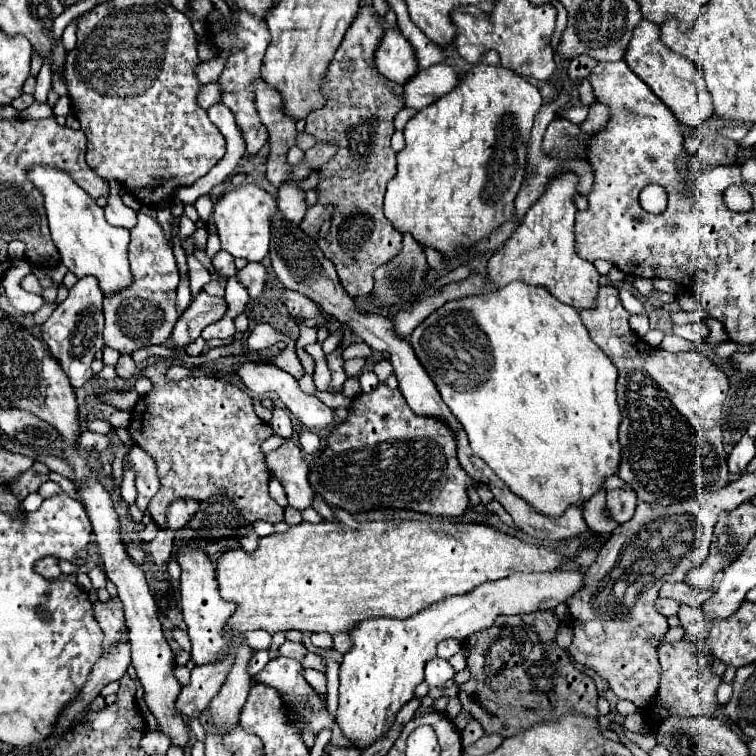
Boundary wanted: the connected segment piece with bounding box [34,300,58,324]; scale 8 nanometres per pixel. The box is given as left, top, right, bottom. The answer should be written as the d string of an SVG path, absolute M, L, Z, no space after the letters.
M54 300L54 302L44 302L42 308L34 314L34 322L36 322L36 324L42 324L42 322L44 322L44 320L46 320L54 310L56 310L56 306L58 306L56 300Z

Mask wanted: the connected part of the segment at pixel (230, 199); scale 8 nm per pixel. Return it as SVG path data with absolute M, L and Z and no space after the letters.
M246 184L232 192L226 192L214 206L212 222L216 224L222 250L234 258L246 258L248 262L262 262L270 250L272 240L272 216L276 214L276 196L266 192L258 184Z

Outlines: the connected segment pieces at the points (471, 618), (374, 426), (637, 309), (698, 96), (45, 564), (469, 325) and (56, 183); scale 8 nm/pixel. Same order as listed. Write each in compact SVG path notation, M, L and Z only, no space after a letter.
M552 570L552 572L516 572L510 574L504 580L486 582L484 586L478 586L472 590L472 594L464 596L452 596L444 602L438 602L436 606L430 606L428 610L422 610L420 614L408 618L408 620L392 620L392 618L368 618L358 624L354 624L348 630L348 636L352 638L350 650L344 654L342 666L340 666L340 704L336 712L336 722L342 726L344 736L352 738L352 742L358 748L368 748L374 740L382 738L388 728L392 726L398 710L412 700L414 688L424 680L424 666L426 662L436 656L436 646L442 640L456 638L464 640L472 632L486 630L492 626L492 620L500 614L528 614L536 610L554 610L560 602L566 602L570 596L574 596L580 588L584 588L584 572L580 570Z
M386 384L354 398L350 416L344 424L332 430L326 450L316 458L308 478L310 486L320 492L328 504L340 506L348 512L370 508L410 508L436 516L462 514L468 506L466 486L476 484L460 470L460 464L456 462L456 438L452 438L452 430L448 430L444 422L432 422L432 418L412 414L400 390L390 390Z
M618 288L618 294L620 294L620 302L624 304L624 308L630 312L630 314L644 314L644 306L642 306L642 302L630 292L630 290L626 290L626 288Z
M642 18L642 22L634 28L634 34L628 44L624 60L632 68L632 72L636 76L640 76L666 106L670 106L670 110L682 124L698 128L698 126L702 126L702 122L706 118L712 116L712 112L714 112L712 96L706 90L702 72L696 70L694 62L690 62L688 58L684 58L680 54L672 54L672 50L668 46L664 46L664 42L660 40L660 28L654 22Z
M44 558L36 564L36 570L38 574L42 574L44 578L60 578L62 576L62 570L58 566L58 562L54 558Z
M510 282L508 286L502 286L494 292L486 292L482 296L466 296L460 300L446 302L442 308L438 308L434 314L430 314L412 332L410 346L414 348L416 358L420 360L420 364L432 378L432 382L436 384L442 400L450 408L450 412L456 416L456 420L466 430L472 452L478 458L482 458L514 494L528 500L528 504L534 506L534 510L548 514L548 516L560 516L566 510L566 506L570 506L570 504L582 506L584 500L588 500L596 490L600 490L606 476L616 474L616 466L620 464L620 444L618 444L620 408L616 406L618 370L610 362L610 358L594 344L594 340L588 334L588 328L580 320L578 310L552 298L552 294L544 286L532 286L526 282Z
M36 164L32 168L28 168L26 178L42 192L44 196L44 208L46 208L46 216L48 216L48 224L50 224L50 232L52 232L52 240L60 252L62 264L74 272L78 278L82 276L96 276L100 282L102 292L116 292L122 290L124 286L128 286L132 282L132 274L130 274L130 266L128 266L128 244L130 244L130 232L126 228L116 228L110 226L104 218L104 208L96 204L94 198L90 198L74 180L72 176L56 166L48 166L48 164Z

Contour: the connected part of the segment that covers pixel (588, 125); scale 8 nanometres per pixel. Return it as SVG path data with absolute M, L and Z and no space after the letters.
M594 102L594 104L590 106L588 118L580 124L580 128L582 128L584 132L588 132L588 134L596 134L596 132L600 132L600 130L608 124L608 120L610 120L610 108L608 108L606 104Z

